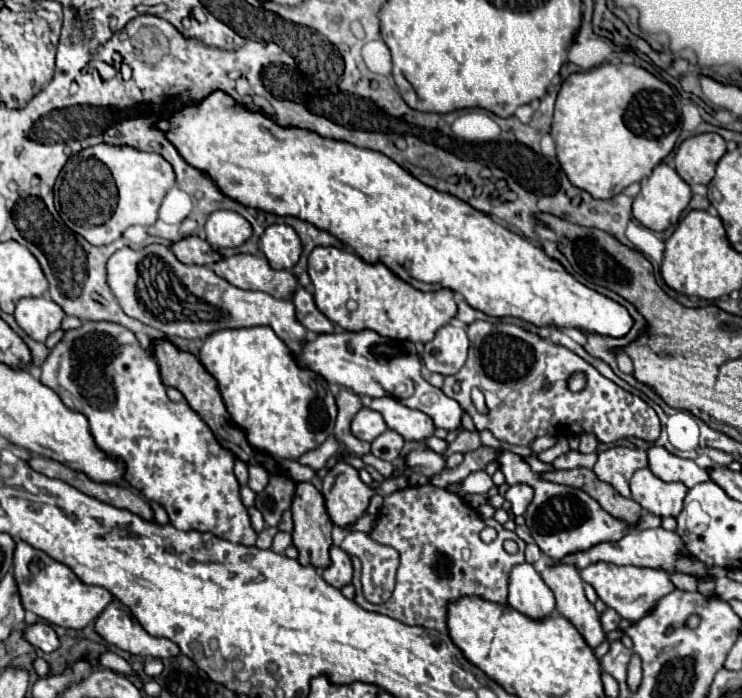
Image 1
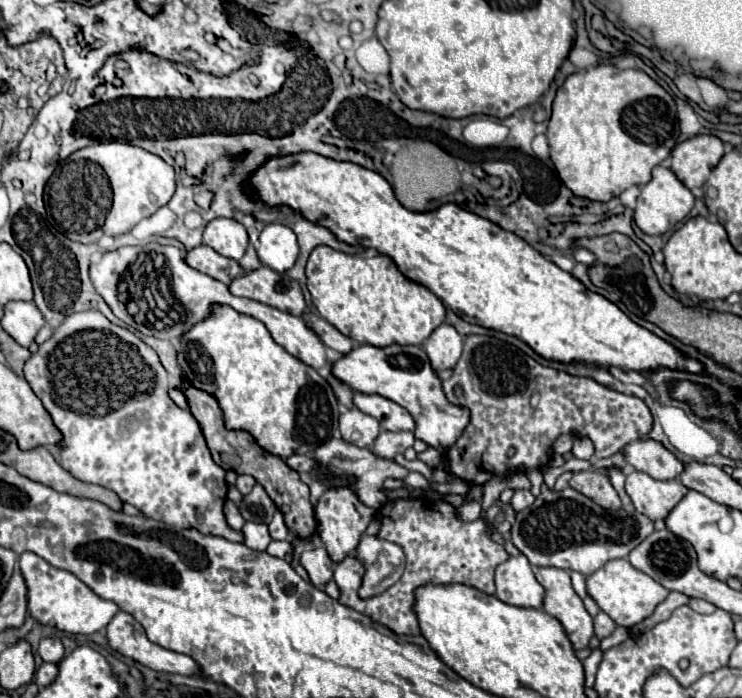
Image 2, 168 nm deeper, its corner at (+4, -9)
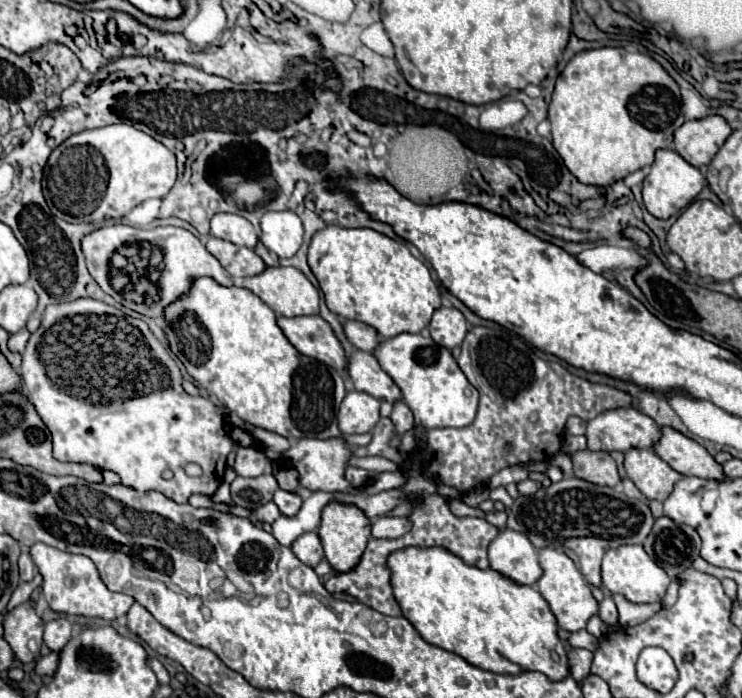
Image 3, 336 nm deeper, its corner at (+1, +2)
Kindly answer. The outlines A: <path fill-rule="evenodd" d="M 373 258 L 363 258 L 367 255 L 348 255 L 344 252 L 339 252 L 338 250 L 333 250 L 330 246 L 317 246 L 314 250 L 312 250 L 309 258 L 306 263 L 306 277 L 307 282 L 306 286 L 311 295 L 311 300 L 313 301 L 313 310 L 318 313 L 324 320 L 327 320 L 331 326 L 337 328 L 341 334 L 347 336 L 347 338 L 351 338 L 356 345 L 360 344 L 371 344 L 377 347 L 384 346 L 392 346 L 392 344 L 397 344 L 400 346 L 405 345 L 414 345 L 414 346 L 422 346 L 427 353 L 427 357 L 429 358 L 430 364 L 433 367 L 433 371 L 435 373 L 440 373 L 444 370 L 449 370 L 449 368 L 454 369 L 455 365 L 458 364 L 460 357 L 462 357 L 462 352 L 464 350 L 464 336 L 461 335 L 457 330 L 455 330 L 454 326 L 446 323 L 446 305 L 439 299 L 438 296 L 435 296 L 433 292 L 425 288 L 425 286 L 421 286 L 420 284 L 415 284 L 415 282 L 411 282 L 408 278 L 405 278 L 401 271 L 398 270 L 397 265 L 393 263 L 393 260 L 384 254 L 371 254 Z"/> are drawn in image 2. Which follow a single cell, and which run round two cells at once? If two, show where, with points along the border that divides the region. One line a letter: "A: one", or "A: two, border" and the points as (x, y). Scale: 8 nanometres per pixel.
A: two, border (445, 323), (441, 323), (422, 345)

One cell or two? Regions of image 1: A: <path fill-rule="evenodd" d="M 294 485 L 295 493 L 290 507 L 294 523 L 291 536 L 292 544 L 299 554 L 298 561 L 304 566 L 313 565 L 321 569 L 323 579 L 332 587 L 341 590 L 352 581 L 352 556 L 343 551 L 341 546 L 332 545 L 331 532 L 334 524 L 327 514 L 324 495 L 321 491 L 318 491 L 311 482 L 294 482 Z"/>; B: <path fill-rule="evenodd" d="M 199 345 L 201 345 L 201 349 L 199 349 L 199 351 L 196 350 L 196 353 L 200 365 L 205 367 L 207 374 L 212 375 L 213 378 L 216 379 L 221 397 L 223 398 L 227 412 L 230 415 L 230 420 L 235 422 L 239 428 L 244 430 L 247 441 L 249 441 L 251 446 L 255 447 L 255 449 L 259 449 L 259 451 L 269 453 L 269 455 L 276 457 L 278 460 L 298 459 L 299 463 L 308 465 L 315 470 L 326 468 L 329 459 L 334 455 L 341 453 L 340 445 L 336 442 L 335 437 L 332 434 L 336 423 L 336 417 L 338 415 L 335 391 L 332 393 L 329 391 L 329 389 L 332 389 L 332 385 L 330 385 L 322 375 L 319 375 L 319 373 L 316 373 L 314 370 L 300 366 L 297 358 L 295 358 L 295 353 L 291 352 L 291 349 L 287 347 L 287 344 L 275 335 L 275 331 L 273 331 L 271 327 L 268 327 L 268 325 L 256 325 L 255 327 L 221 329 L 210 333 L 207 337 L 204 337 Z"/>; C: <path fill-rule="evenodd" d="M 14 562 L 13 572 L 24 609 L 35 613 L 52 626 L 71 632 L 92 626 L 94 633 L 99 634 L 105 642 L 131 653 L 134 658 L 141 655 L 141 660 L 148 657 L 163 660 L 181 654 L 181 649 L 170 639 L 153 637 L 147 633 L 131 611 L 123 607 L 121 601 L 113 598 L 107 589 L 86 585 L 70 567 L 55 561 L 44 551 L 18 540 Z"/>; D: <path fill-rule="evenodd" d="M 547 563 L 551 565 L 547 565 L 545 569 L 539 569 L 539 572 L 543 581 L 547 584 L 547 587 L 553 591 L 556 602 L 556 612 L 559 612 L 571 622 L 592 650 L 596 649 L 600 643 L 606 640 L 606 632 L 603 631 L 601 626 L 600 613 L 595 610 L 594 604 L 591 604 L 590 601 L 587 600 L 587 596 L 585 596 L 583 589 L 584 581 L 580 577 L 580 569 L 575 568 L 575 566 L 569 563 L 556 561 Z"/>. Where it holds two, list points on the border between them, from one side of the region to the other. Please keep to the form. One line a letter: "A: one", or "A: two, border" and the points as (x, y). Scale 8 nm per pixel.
A: two, border (332, 545), (328, 549), (330, 560), (321, 569)
B: two, border (331, 435), (314, 448), (307, 450), (298, 459)
C: two, border (115, 599), (98, 615), (93, 621), (92, 626)
D: one

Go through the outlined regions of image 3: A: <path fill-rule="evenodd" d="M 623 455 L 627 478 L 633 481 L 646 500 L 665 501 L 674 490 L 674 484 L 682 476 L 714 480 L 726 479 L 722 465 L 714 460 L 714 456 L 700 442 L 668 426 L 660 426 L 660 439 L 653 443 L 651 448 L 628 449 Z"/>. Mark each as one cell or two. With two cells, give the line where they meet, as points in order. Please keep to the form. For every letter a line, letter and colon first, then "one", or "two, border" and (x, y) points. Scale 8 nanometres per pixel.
A: two, border (650, 448), (666, 461), (682, 475)

